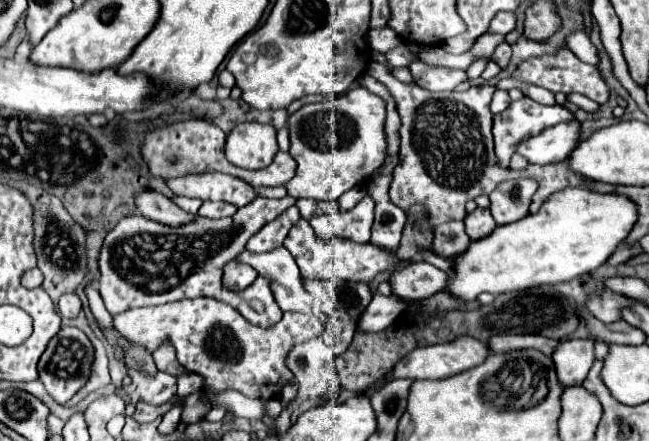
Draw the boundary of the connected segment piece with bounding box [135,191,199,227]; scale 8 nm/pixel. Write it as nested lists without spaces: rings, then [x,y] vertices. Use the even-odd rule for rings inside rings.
[[[157,191],[139,193],[135,197],[135,205],[137,205],[139,215],[143,215],[143,217],[147,217],[151,221],[169,225],[169,227],[181,227],[181,225],[187,225],[187,223],[199,219],[199,215],[185,213],[169,197],[161,195]]]

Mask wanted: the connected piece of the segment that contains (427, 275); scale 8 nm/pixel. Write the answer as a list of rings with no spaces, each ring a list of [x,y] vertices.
[[[411,261],[407,267],[395,271],[389,277],[393,295],[401,299],[427,299],[437,291],[443,291],[449,283],[449,275],[425,261]]]

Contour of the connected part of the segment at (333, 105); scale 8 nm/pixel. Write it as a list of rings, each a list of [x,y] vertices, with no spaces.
[[[355,87],[343,95],[327,97],[321,103],[301,107],[289,117],[291,157],[297,161],[297,173],[287,183],[287,193],[295,199],[329,199],[337,201],[345,191],[367,185],[373,173],[387,159],[387,133],[385,133],[387,103],[367,91]]]

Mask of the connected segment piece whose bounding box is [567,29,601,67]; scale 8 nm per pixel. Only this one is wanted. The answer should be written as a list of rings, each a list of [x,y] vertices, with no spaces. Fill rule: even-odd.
[[[575,29],[567,35],[567,47],[583,61],[583,63],[589,63],[589,65],[599,65],[601,63],[601,57],[599,57],[599,51],[597,47],[591,43],[589,35],[583,31],[583,29]]]

